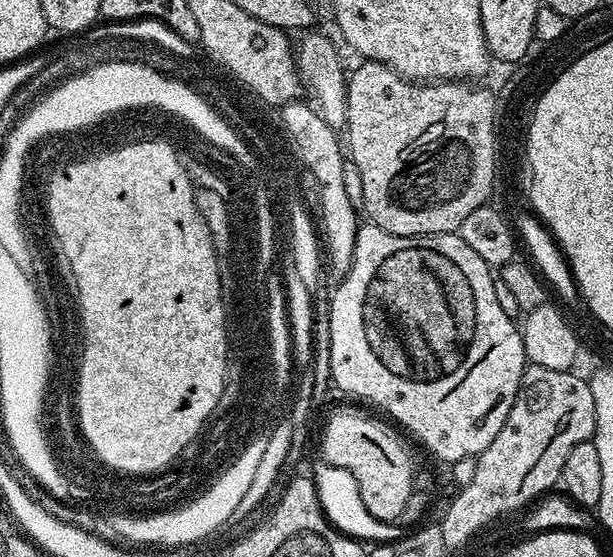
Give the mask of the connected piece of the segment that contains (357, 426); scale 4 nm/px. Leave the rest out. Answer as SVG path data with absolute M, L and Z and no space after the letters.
M336 413L322 429L320 451L327 454L330 465L344 467L356 479L360 499L376 519L394 523L414 489L416 465L410 462L410 453L398 438L399 430L390 425L362 413Z

